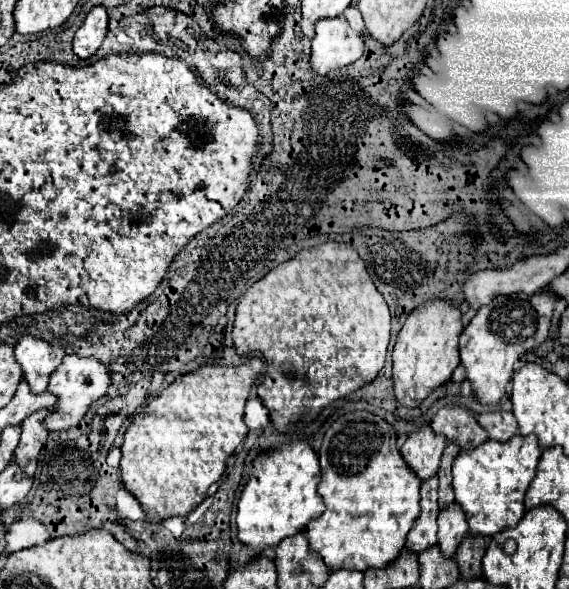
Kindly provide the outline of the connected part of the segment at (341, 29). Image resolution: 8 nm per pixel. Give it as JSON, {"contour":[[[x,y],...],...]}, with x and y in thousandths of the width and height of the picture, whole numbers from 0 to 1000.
{"contour":[[[573,31],[555,37],[555,61],[548,65],[545,112],[552,126],[573,129],[576,122],[615,112],[636,95],[640,68],[594,31]]]}

